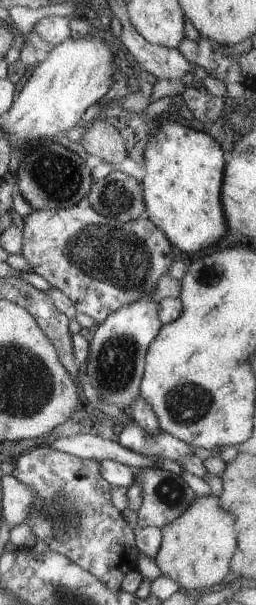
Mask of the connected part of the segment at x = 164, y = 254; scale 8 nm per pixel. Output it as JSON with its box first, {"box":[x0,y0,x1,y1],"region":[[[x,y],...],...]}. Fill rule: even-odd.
{"box":[19,202,174,324],"region":[[[82,202],[69,208],[34,210],[23,220],[23,244],[19,253],[30,269],[69,297],[77,313],[86,314],[99,324],[124,305],[150,297],[158,278],[168,272],[174,256],[168,238],[146,216],[121,222],[100,215],[92,206]]]}

